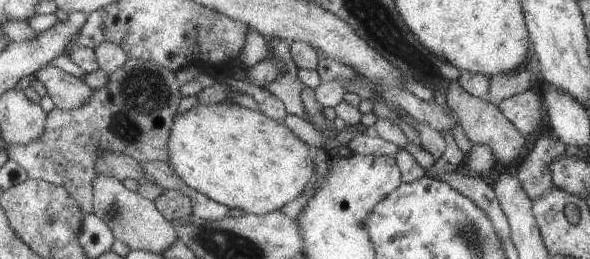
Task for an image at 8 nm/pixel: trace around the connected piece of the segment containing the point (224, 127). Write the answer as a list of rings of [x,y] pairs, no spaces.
[[[232,102],[213,105],[200,104],[196,105],[196,107],[192,107],[192,109],[182,115],[178,114],[172,130],[169,140],[169,147],[171,150],[170,165],[176,171],[176,174],[189,187],[195,188],[197,191],[204,193],[206,196],[214,199],[217,203],[226,205],[228,208],[242,210],[242,213],[264,216],[282,210],[285,206],[294,202],[294,199],[300,197],[302,191],[312,186],[315,181],[315,169],[313,167],[314,156],[312,149],[306,145],[306,143],[303,143],[302,139],[300,139],[290,127],[287,127],[283,122],[275,121],[274,119],[267,117],[259,110],[250,110],[241,107],[239,104],[233,104]]]

